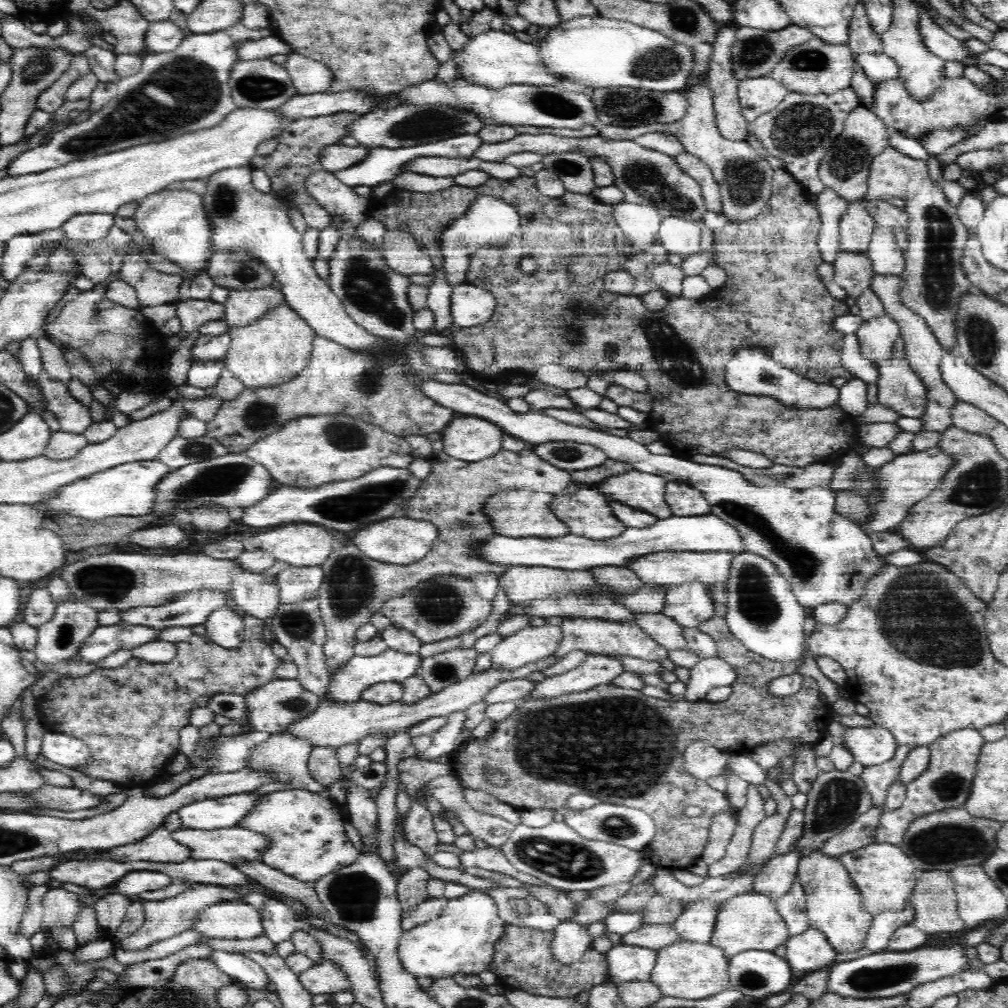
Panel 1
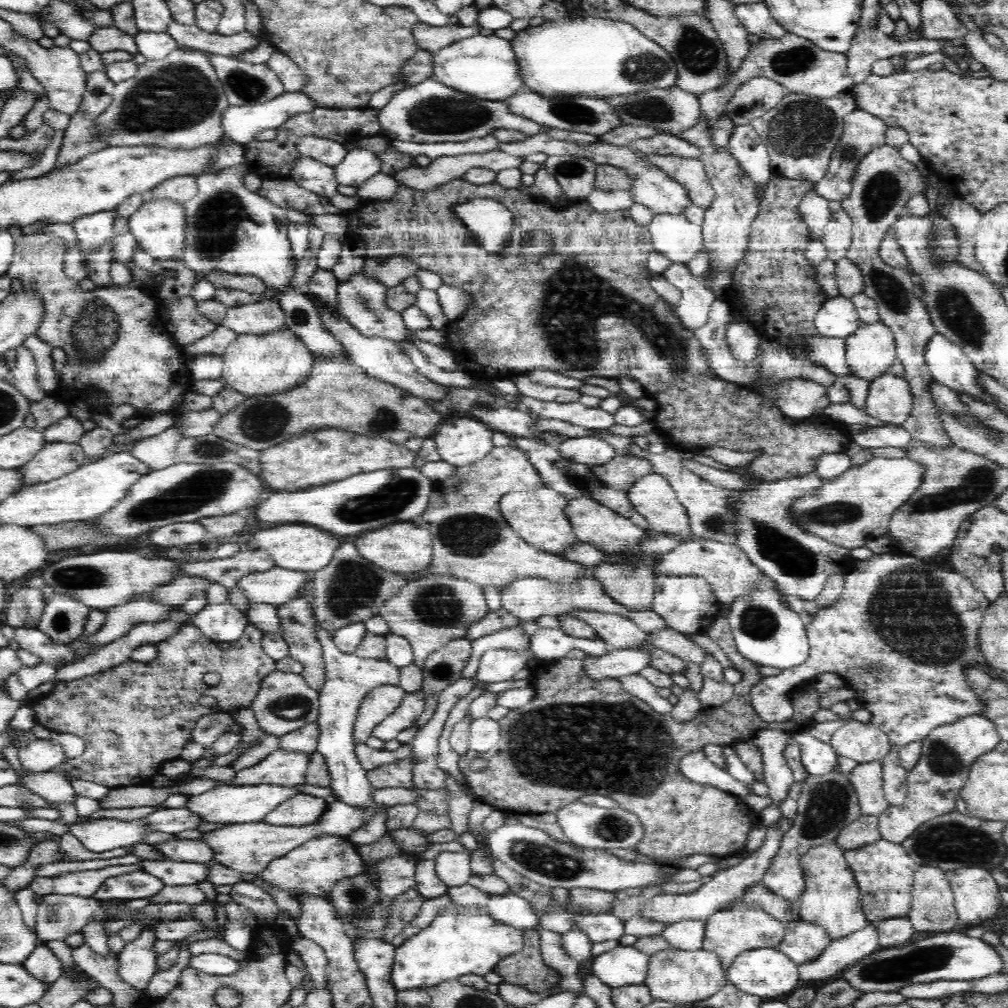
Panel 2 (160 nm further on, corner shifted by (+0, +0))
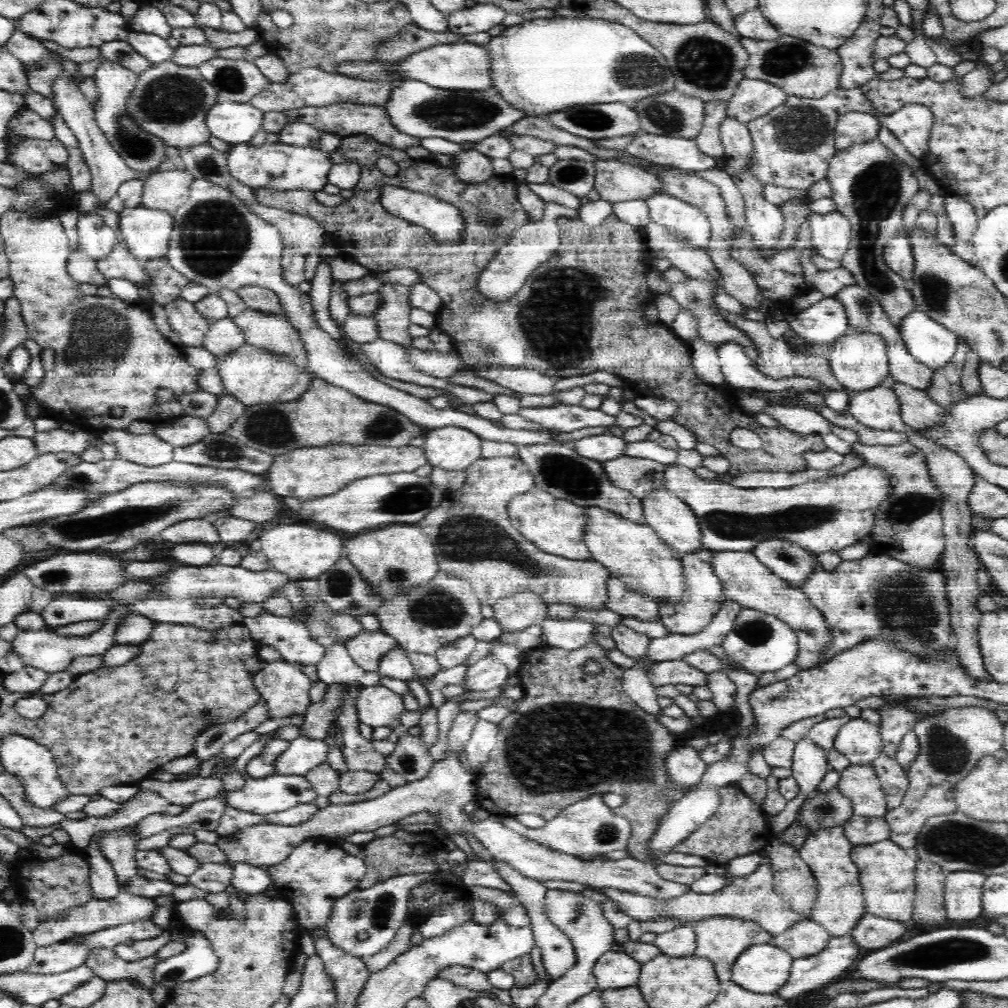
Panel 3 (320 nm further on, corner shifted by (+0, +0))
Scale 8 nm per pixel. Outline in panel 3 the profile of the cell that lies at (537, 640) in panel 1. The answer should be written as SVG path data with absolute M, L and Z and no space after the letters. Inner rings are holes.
M488 654L466 669L461 686L468 692L486 691L500 687L509 676L503 661Z

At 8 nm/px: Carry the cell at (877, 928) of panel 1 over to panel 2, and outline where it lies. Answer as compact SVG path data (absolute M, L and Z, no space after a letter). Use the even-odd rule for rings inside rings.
M870 922L864 929L842 939L831 939L831 944L818 959L799 965L801 985L826 980L843 972L849 965L880 949L879 932Z

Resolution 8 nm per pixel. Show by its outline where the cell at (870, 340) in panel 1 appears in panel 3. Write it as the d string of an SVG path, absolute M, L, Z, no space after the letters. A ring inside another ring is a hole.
M849 330L833 343L827 360L838 383L855 394L880 385L889 376L887 348L881 334Z

